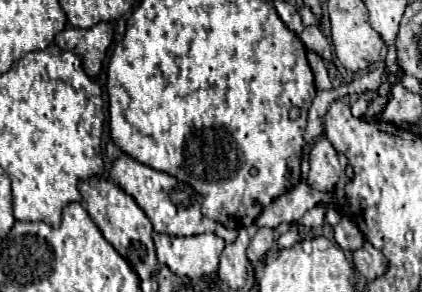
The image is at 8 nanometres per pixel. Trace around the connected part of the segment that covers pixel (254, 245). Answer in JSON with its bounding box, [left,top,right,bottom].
[248,228,274,262]

